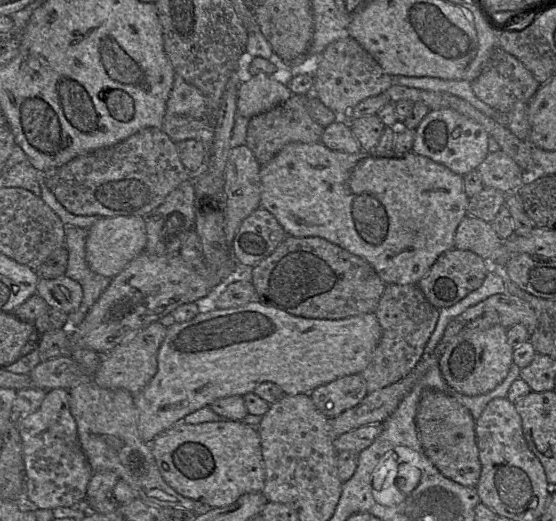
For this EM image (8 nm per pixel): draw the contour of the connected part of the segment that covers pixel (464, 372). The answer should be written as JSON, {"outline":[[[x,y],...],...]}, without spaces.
{"outline":[[[495,325],[486,330],[462,330],[438,360],[443,378],[453,391],[478,396],[494,390],[507,376],[514,348],[508,343],[507,328]]]}

